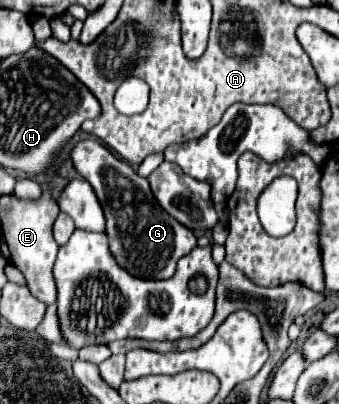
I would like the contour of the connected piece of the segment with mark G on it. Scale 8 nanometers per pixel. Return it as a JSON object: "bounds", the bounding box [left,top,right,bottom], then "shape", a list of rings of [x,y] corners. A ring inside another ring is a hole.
{"bounds":[71,139,197,279],"shape":[[[97,139],[77,143],[71,159],[77,173],[91,183],[103,207],[109,249],[121,269],[139,279],[169,279],[177,269],[177,261],[197,245],[193,231],[163,211],[149,189],[149,181],[139,177],[129,163],[117,159]]]}

